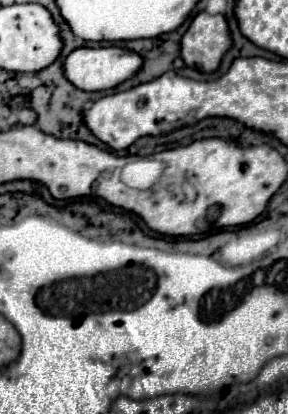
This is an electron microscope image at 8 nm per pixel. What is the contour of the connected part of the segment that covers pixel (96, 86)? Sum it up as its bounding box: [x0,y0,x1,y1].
[64,46,144,92]

